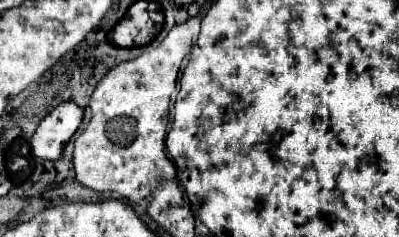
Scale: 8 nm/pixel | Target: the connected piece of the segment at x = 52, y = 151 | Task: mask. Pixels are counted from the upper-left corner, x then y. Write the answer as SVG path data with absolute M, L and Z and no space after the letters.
M62 101L40 123L30 141L32 153L40 159L58 159L64 145L76 133L82 121L82 109L74 101Z

